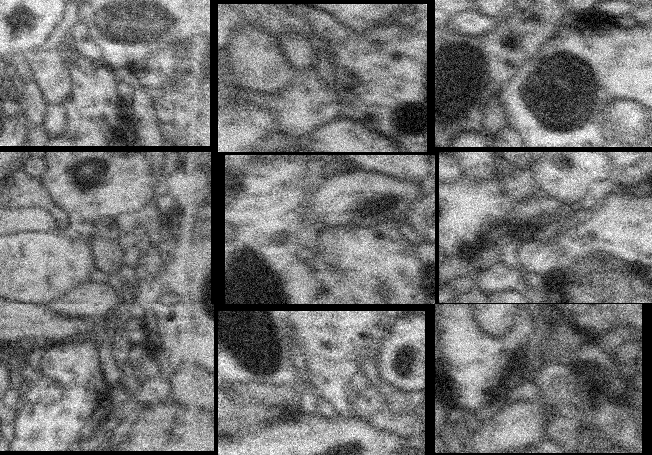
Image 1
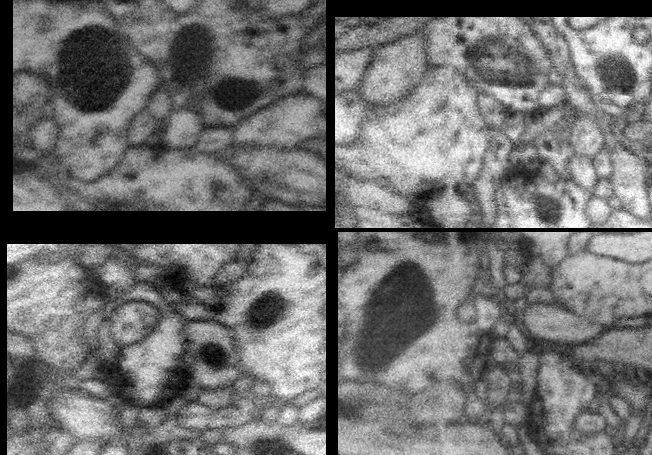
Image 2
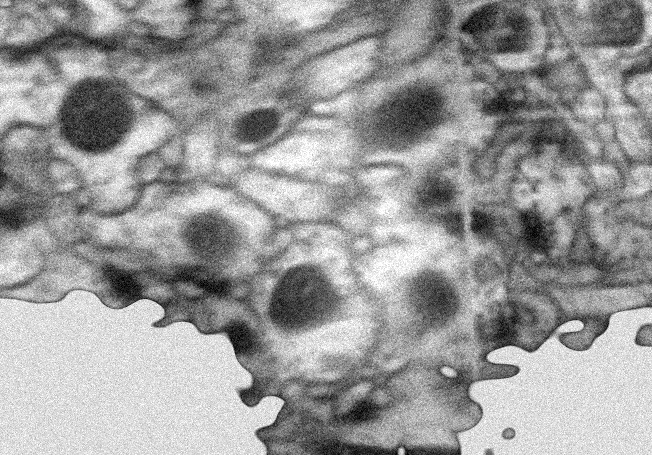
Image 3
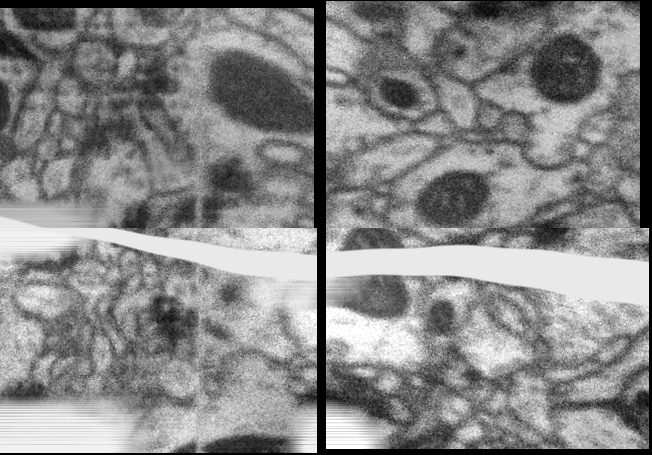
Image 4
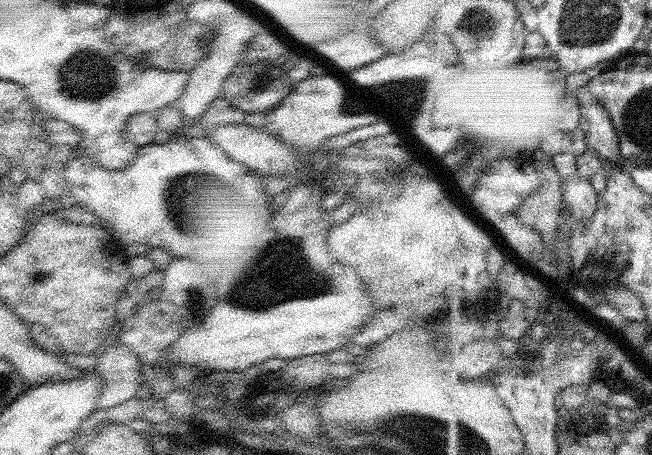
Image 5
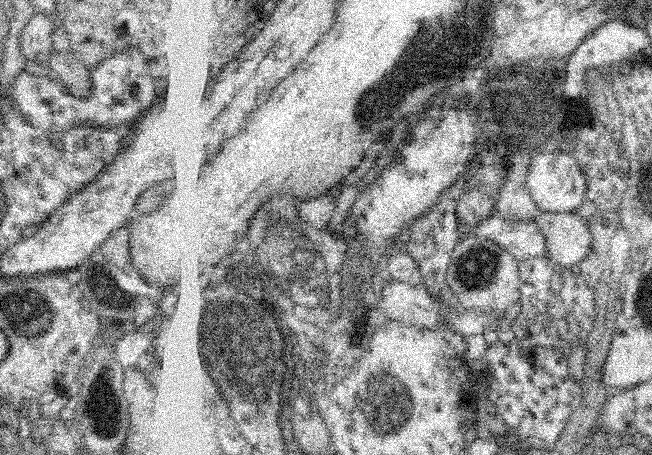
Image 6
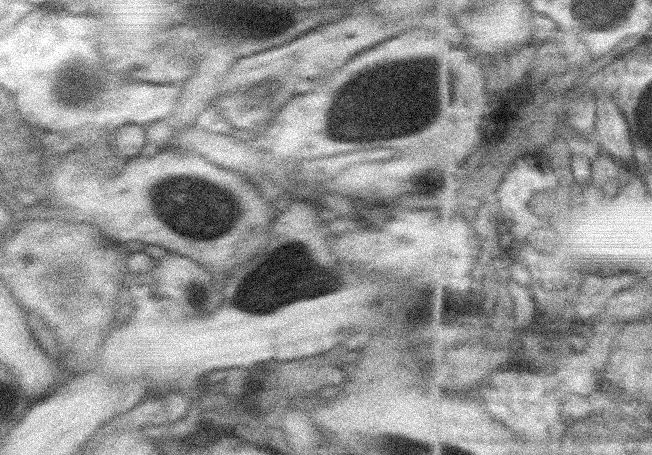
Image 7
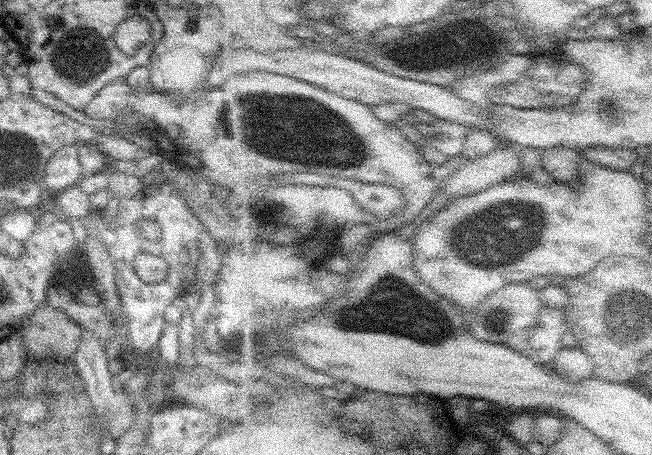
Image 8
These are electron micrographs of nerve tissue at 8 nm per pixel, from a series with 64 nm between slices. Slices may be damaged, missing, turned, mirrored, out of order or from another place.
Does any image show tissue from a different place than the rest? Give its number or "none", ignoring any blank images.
6

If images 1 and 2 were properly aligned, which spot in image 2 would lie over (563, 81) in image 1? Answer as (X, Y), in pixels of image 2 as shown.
(93, 56)

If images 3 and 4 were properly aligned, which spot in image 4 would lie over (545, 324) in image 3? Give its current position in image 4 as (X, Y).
(126, 323)

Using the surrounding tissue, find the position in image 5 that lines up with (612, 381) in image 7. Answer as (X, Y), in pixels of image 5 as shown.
(609, 370)

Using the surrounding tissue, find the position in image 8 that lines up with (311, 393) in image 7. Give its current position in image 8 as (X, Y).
(378, 428)

